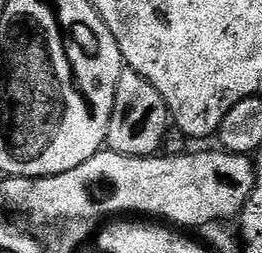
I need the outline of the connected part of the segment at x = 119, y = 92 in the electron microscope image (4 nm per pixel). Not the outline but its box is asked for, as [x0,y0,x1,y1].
[106,69,171,158]

